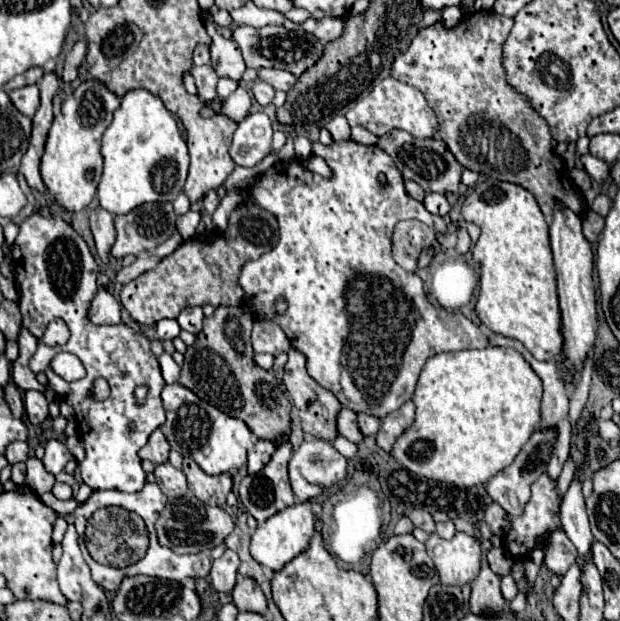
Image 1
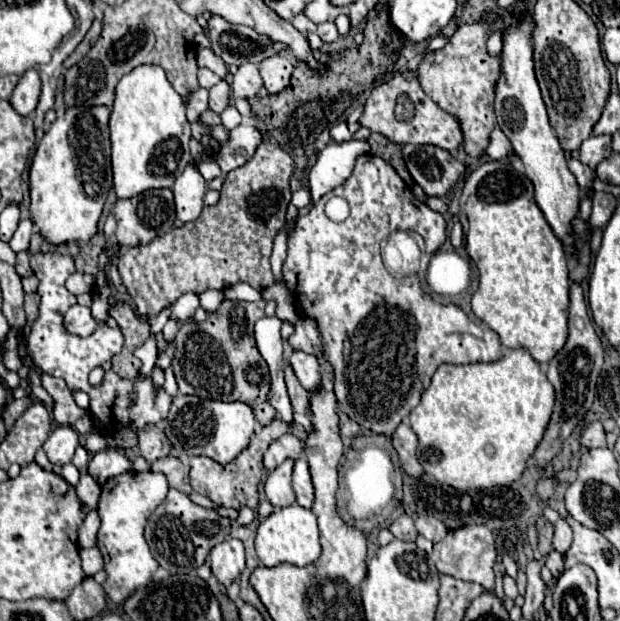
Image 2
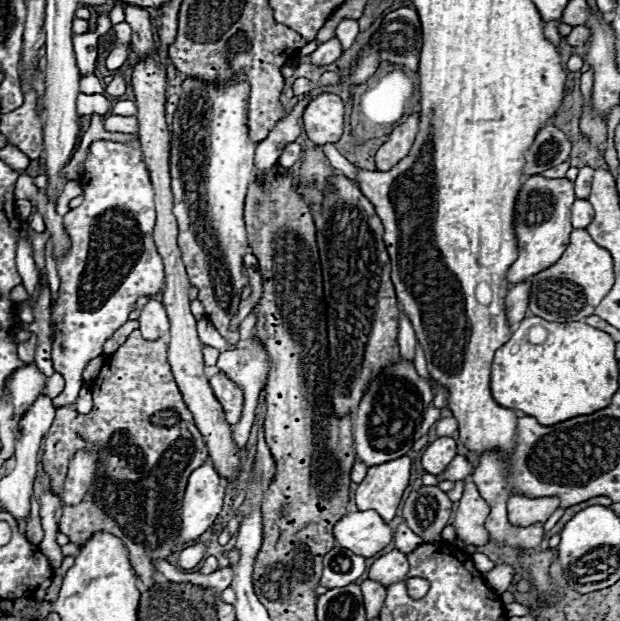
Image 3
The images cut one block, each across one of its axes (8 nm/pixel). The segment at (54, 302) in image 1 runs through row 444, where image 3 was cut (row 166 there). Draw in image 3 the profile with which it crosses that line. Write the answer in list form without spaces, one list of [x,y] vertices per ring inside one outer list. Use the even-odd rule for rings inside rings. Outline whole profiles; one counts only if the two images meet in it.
[[[96,140],[90,144],[90,152],[84,162],[84,176],[80,178],[84,190],[84,202],[70,210],[64,216],[64,228],[72,240],[72,248],[66,258],[58,260],[60,274],[60,296],[52,306],[54,320],[54,344],[52,344],[52,362],[54,370],[60,372],[66,380],[66,388],[60,396],[52,400],[56,408],[72,408],[82,386],[82,372],[86,364],[102,354],[104,342],[118,330],[130,314],[130,306],[138,296],[154,296],[164,292],[164,266],[162,258],[156,252],[152,240],[154,228],[154,190],[148,178],[148,172],[142,164],[140,144],[120,144],[112,140]]]

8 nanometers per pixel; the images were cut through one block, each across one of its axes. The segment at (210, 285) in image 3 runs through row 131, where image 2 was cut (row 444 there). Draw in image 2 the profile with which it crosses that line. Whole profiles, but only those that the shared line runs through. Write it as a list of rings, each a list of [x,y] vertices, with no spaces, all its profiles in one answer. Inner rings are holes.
[[[184,394],[172,398],[168,422],[176,440],[180,442],[182,450],[188,456],[208,456],[220,464],[228,464],[248,446],[256,426],[254,412],[244,402],[202,400],[198,396],[184,396]]]

